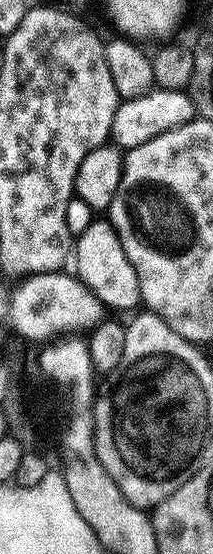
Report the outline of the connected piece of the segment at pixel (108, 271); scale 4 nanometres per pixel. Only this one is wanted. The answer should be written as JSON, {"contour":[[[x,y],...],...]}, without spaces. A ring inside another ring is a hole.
{"contour":[[[96,220],[83,234],[76,238],[76,262],[78,258],[77,277],[101,300],[103,307],[114,310],[137,311],[142,302],[140,280],[136,280],[136,268],[128,260],[120,244],[118,234],[109,221]]]}

